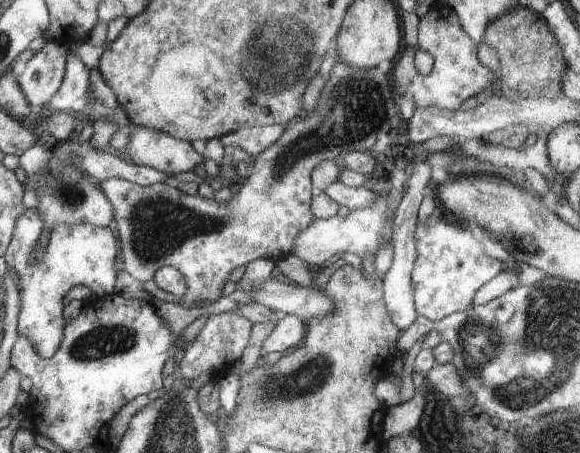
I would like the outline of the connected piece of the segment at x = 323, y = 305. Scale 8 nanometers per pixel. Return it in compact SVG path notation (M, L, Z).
M274 280L263 283L248 292L248 295L260 305L275 312L299 317L305 323L314 318L325 318L335 308L333 299L322 290L300 284L288 285Z

